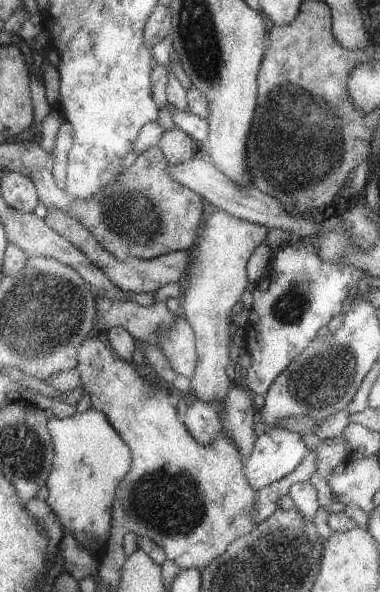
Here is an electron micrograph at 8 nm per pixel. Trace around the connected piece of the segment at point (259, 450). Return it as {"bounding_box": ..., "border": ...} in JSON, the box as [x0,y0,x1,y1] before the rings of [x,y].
{"bounding_box":[243,426,310,491],"border":[[[275,426],[268,428],[265,434],[261,434],[255,440],[251,455],[244,462],[243,474],[245,474],[247,482],[258,491],[289,475],[310,452],[301,437],[301,434],[293,434],[289,430],[283,430]]]}

